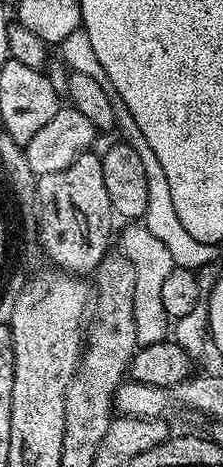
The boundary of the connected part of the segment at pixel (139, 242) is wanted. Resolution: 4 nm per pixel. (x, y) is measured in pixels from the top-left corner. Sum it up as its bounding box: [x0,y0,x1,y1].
[119,225,174,345]

